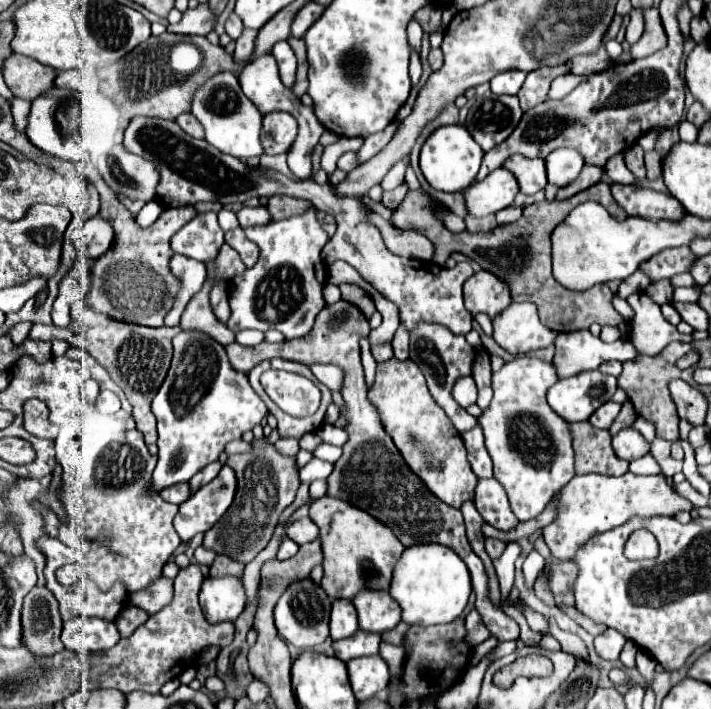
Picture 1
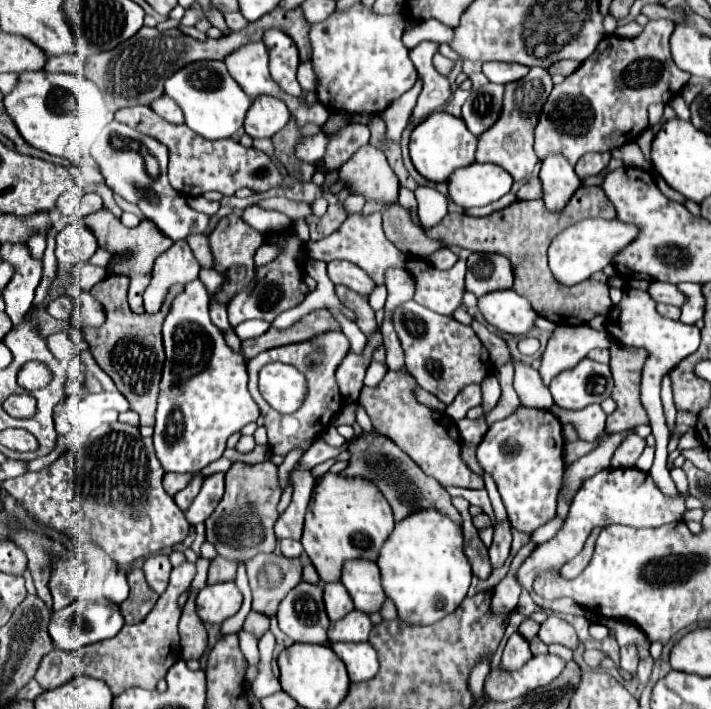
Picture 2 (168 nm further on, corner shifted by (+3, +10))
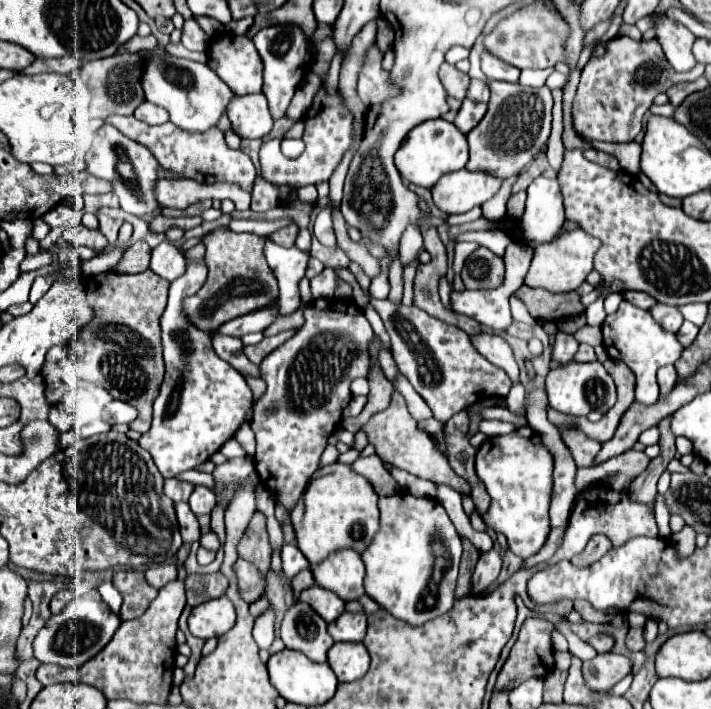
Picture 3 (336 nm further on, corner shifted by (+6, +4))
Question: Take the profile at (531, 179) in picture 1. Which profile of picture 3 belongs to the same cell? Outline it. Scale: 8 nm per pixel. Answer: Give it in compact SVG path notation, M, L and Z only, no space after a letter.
M489 82L489 88L489 110L479 122L479 126L475 126L471 134L467 134L471 156L465 168L487 172L491 176L505 180L517 176L533 160L541 144L549 140L553 98L547 86L529 88L521 84Z

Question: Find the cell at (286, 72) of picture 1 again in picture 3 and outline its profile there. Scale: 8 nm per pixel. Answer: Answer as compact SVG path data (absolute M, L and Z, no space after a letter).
M267 26L263 30L259 30L253 36L253 44L257 48L257 52L263 58L263 94L269 100L269 110L273 114L273 118L281 118L287 112L287 106L299 86L299 82L303 80L303 76L309 70L309 62L311 62L311 50L309 50L309 42L303 38L301 30L297 26Z

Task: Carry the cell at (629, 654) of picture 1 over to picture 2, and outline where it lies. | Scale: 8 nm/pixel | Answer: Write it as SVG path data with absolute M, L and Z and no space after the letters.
M624 646L620 648L620 668L634 674L636 672L636 666L639 664L638 648L636 646Z

